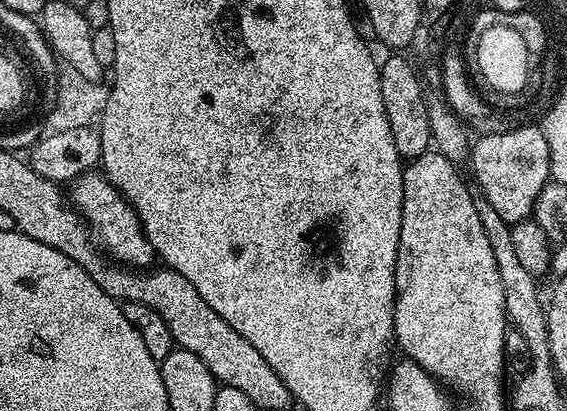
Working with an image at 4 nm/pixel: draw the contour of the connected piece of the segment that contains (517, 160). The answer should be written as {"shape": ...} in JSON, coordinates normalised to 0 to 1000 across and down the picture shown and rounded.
{"shape":[[[954,304],[914,307],[880,324],[852,324],[827,367],[825,404],[836,411],[834,440],[857,472],[857,482],[885,535],[905,545],[937,528],[945,477],[972,440],[966,341]]]}

